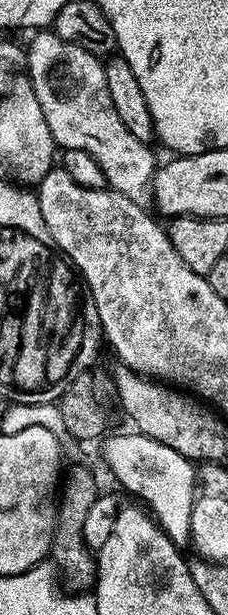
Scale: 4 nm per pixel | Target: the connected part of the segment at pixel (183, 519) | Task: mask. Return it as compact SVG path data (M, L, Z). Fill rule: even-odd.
M138 432L132 434L115 434L103 446L103 458L111 469L111 474L131 494L136 494L138 501L153 515L176 546L183 548L191 542L191 508L195 504L197 493L196 467L181 452L173 452L169 444L161 444L161 440L153 440Z

